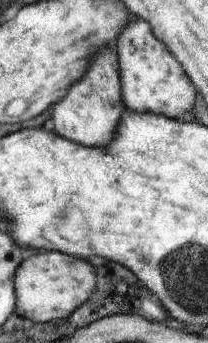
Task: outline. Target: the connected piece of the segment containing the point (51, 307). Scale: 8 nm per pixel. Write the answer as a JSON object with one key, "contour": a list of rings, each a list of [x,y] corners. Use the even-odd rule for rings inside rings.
{"contour":[[[61,251],[31,255],[18,272],[19,312],[33,320],[53,322],[69,318],[97,292],[97,268],[89,260],[73,258]]]}

